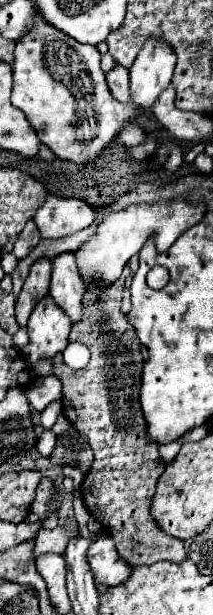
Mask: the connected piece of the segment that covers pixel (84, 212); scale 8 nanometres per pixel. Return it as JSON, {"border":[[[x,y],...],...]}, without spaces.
{"border":[[[50,195],[34,215],[42,239],[60,239],[86,229],[94,221],[94,209],[80,199]]]}

